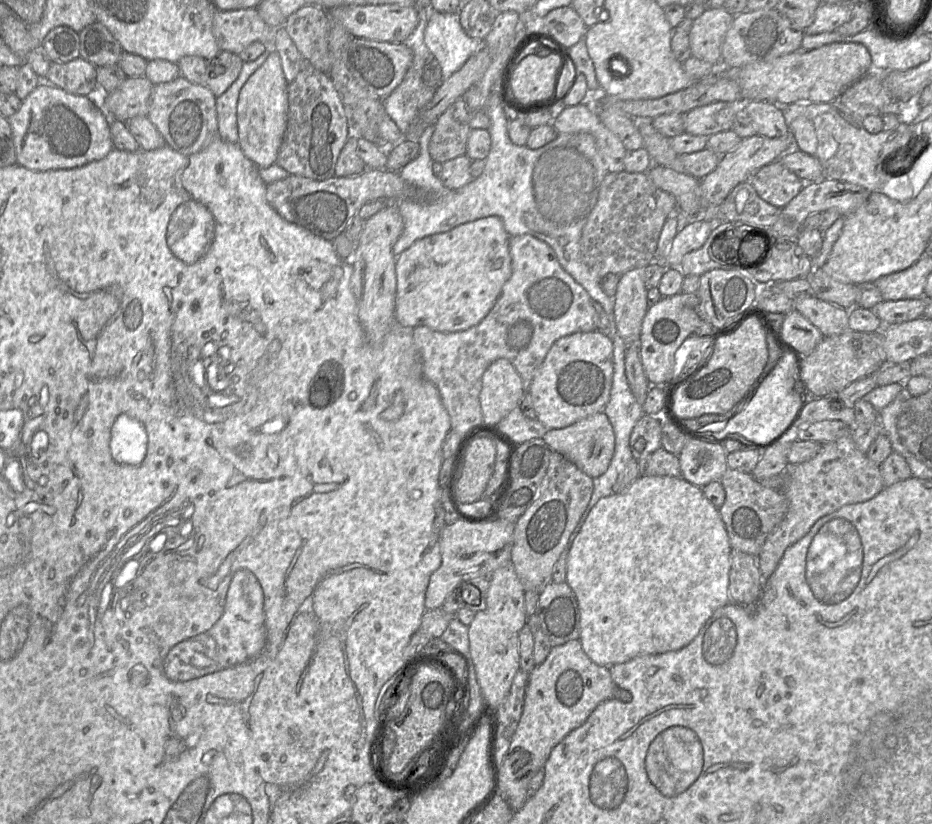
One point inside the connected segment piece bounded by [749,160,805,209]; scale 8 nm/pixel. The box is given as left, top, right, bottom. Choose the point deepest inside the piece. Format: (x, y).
(776, 184)

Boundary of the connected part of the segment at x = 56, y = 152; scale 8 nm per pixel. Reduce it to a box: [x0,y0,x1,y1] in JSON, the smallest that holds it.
[7,81,114,171]

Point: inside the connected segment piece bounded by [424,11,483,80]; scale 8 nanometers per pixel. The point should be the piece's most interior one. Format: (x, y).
(444, 36)

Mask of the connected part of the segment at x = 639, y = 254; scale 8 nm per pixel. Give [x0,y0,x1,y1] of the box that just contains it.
[580,172,677,276]

